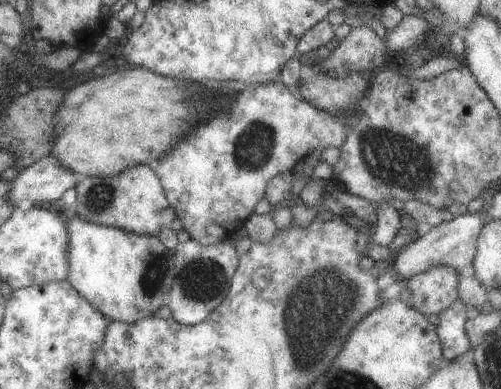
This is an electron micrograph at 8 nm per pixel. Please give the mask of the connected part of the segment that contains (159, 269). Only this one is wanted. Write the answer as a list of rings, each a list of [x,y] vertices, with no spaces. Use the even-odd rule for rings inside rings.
[[[73,216],[65,222],[67,228],[67,278],[71,288],[85,298],[93,310],[108,321],[133,324],[141,318],[153,317],[153,313],[166,304],[173,280],[174,250],[167,250],[158,237],[133,234],[112,226],[91,224]]]

